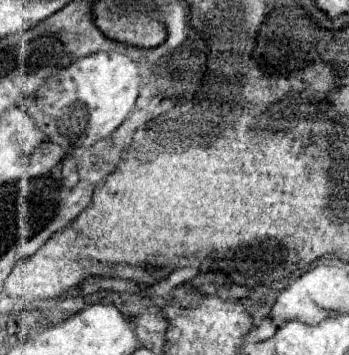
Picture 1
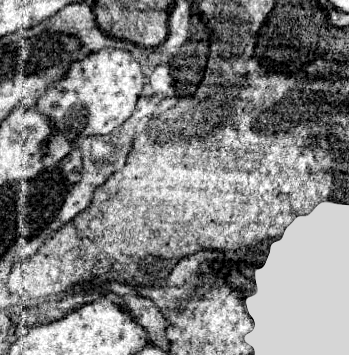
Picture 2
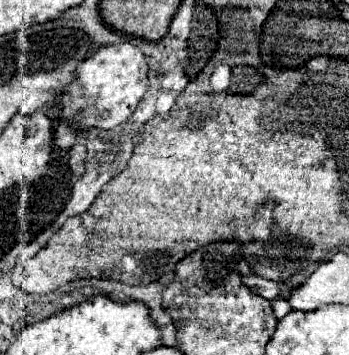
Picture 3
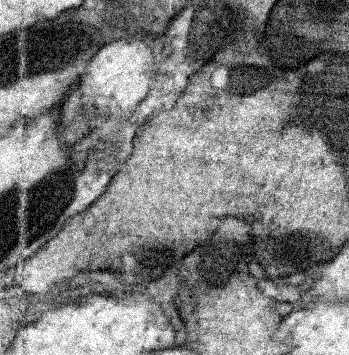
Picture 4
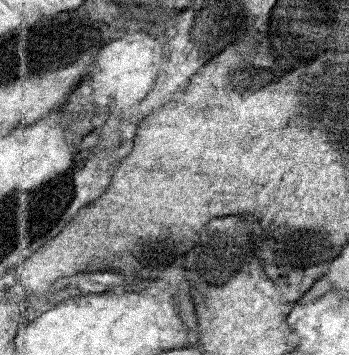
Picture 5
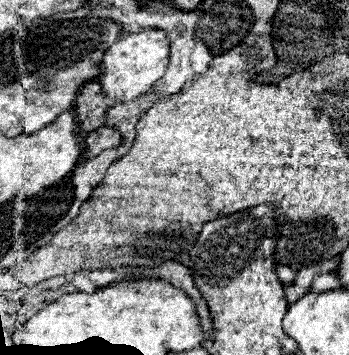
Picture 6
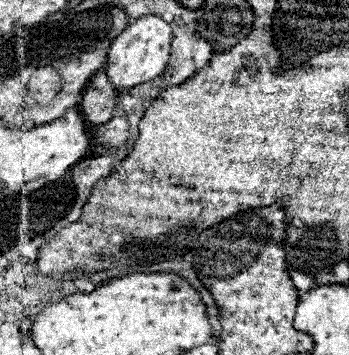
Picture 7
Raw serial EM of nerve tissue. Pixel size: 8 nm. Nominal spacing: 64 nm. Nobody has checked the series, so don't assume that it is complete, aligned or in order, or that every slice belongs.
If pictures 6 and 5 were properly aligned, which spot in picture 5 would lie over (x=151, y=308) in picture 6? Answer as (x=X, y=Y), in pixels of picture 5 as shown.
(x=152, y=309)

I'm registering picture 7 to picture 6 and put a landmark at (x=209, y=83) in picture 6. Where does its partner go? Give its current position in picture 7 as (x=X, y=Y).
(x=206, y=84)

